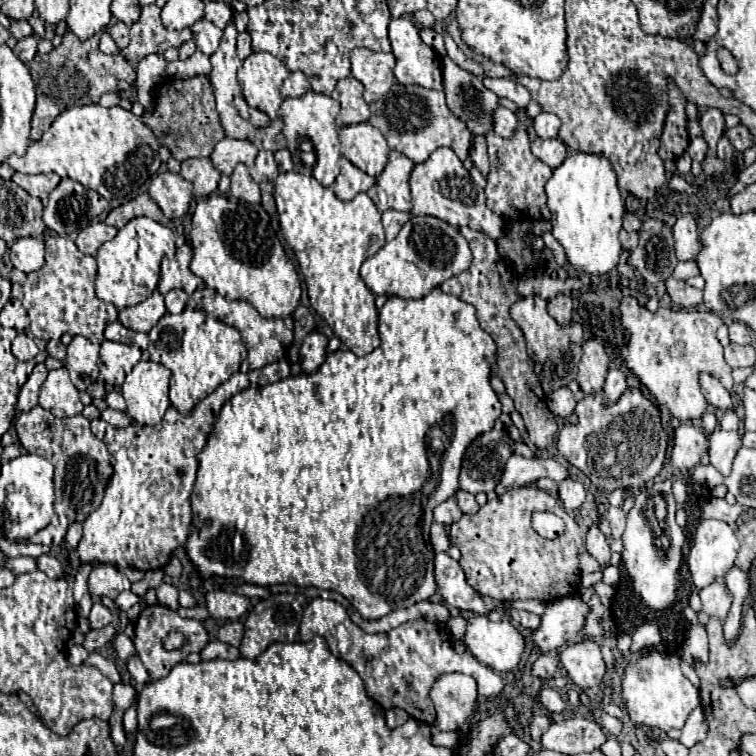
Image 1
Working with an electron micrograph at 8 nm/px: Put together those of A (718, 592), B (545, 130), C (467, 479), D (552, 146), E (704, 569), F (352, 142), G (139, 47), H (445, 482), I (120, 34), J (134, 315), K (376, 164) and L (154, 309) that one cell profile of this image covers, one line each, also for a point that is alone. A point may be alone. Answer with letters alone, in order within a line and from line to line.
A
B
C
D
E
F K
G
H
I
J L

